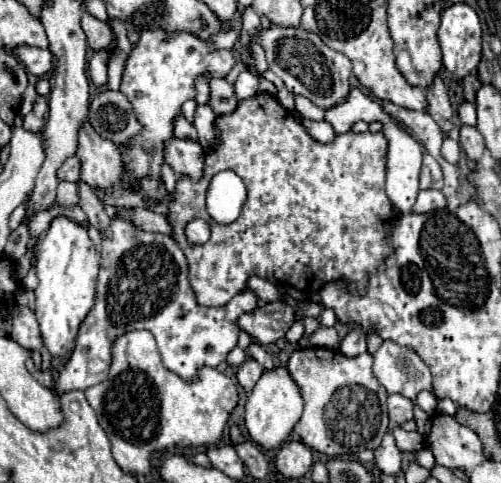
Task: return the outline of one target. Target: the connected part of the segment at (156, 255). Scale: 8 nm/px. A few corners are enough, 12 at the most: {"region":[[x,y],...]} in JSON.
{"region":[[103,236],[95,306],[55,392],[107,378],[111,344],[149,330],[195,380],[237,346],[247,290],[201,308],[171,236]]}

